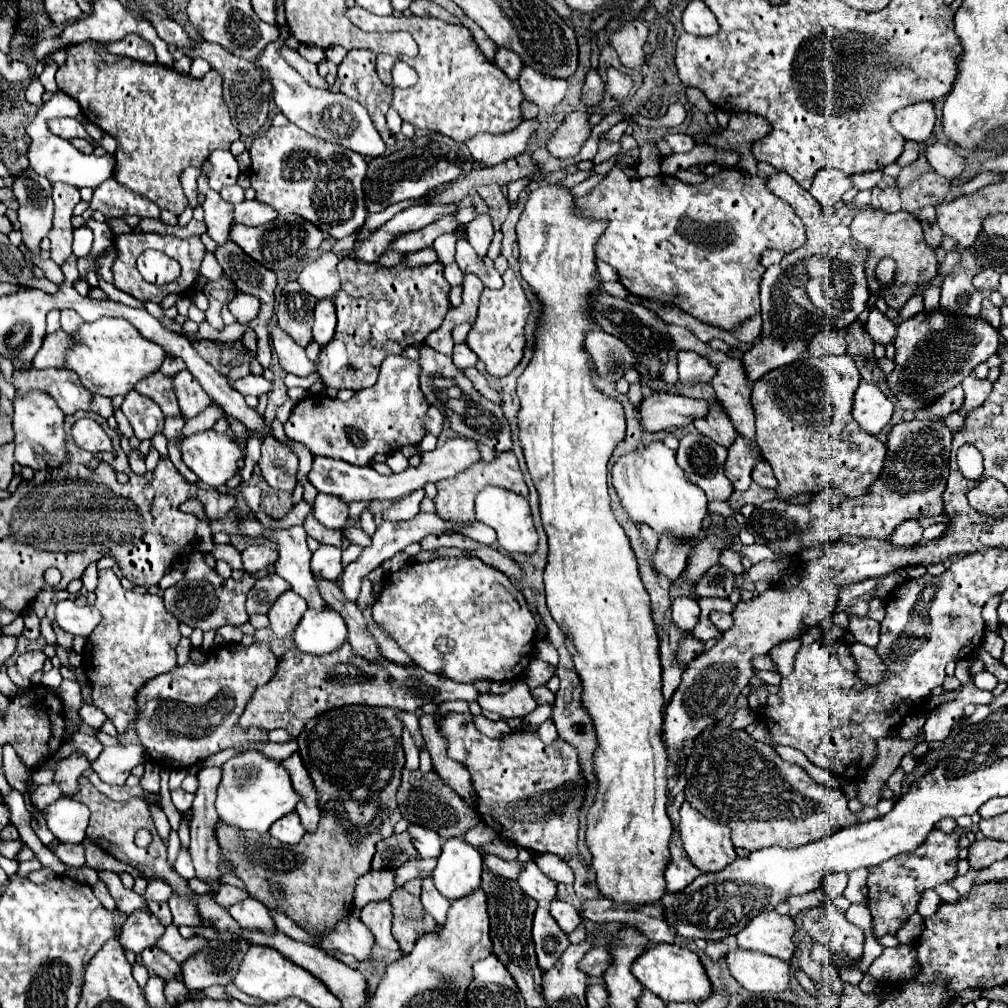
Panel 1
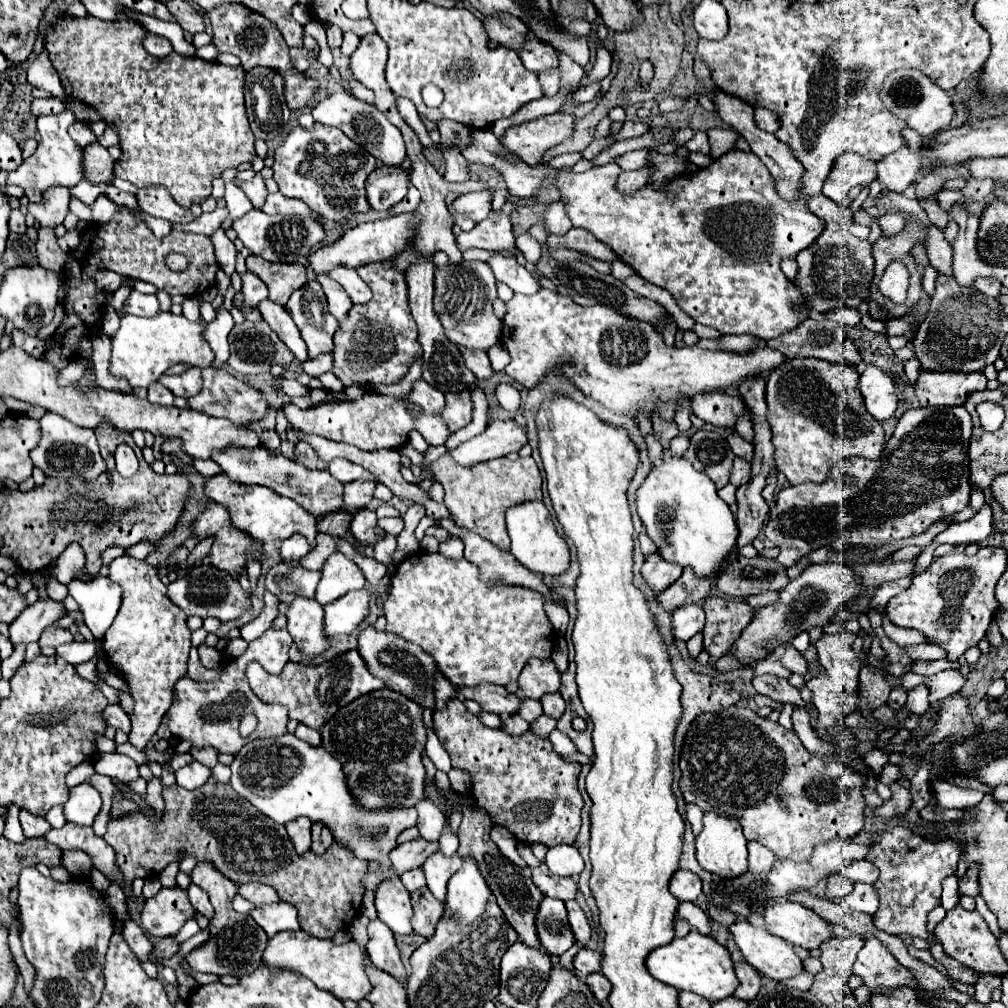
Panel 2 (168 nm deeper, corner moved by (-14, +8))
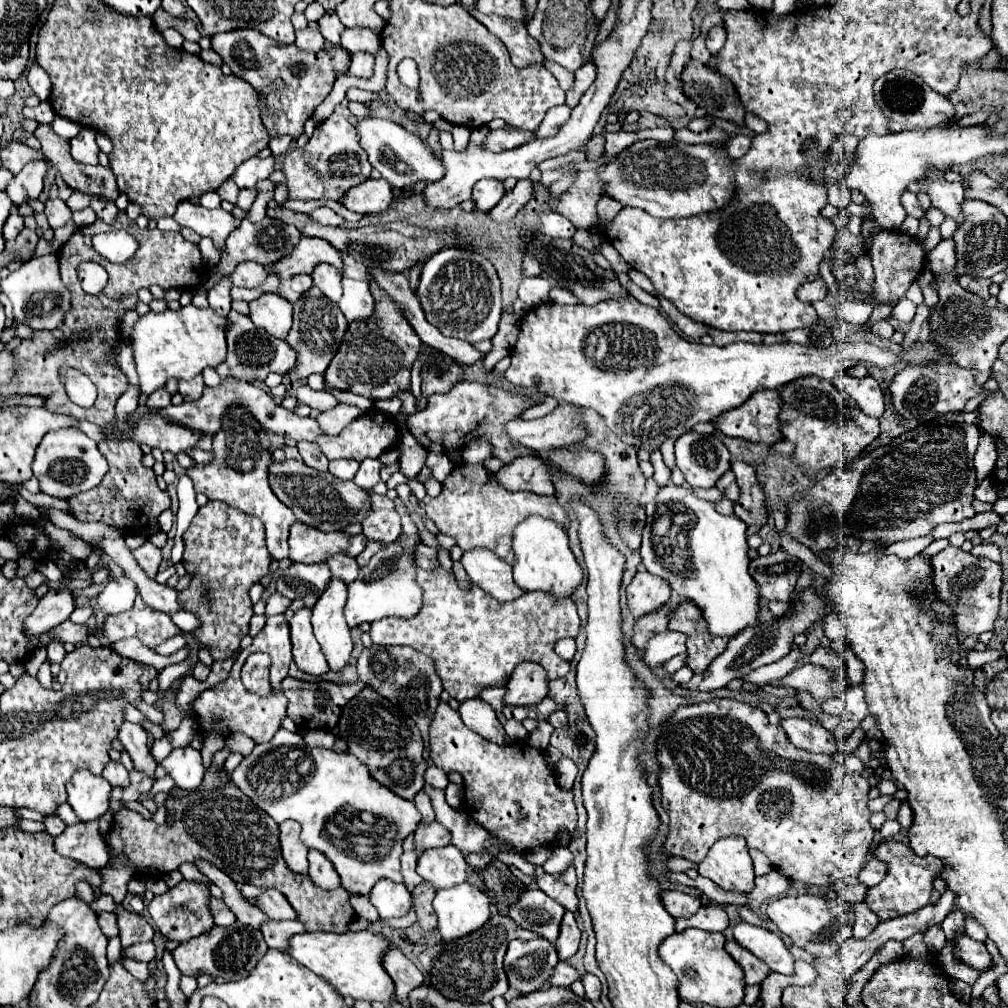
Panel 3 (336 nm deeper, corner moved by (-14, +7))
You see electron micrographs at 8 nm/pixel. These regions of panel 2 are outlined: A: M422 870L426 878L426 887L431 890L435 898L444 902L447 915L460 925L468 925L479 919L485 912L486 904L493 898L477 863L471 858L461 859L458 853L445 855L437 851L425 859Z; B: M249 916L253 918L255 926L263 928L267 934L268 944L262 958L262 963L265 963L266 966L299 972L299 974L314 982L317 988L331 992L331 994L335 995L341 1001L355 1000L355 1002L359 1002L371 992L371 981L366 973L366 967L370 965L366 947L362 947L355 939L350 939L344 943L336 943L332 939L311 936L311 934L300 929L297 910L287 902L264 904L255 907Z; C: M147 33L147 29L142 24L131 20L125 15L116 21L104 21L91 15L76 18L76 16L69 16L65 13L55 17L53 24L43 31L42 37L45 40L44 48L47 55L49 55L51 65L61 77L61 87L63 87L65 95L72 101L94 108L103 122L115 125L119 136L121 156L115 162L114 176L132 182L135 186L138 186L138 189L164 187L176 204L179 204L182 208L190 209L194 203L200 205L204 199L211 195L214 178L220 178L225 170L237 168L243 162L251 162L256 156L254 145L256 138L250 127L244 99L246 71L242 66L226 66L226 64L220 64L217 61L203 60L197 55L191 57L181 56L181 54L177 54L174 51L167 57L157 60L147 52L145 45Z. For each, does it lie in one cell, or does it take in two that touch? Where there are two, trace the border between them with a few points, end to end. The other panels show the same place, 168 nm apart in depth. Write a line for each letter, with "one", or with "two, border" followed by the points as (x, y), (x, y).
A: two, border (462, 859), (459, 869), (446, 883), (444, 901)
B: two, border (299, 929), (278, 931), (268, 939)
C: one

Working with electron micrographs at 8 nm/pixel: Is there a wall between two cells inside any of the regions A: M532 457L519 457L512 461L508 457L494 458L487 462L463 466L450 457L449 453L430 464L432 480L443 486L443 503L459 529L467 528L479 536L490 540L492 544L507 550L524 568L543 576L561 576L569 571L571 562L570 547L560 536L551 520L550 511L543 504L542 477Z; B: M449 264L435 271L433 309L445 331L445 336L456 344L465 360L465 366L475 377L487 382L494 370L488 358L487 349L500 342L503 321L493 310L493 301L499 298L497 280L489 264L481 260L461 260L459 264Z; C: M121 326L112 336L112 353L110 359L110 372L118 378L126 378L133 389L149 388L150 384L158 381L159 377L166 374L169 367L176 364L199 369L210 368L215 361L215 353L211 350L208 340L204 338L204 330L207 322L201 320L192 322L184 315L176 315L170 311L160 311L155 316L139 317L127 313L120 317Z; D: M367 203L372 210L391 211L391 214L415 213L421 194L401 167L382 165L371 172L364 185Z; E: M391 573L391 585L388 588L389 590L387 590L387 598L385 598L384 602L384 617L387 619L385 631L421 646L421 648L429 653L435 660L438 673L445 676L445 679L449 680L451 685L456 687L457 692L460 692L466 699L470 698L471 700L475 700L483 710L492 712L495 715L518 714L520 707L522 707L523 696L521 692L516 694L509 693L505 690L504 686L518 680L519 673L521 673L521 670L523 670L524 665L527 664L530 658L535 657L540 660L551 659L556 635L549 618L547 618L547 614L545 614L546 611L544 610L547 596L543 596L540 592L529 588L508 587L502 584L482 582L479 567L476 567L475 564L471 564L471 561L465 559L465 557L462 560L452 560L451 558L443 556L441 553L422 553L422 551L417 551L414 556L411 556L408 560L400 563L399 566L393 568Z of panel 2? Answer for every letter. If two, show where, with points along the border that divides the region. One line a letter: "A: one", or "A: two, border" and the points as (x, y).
A: two, border (541, 501), (533, 500), (518, 503), (505, 512), (506, 534), (510, 540), (509, 550)
B: two, border (457, 345), (482, 348), (486, 351)
C: one
D: two, border (409, 180), (406, 193), (390, 210)
E: two, border (503, 687), (495, 683), (483, 682), (477, 686), (460, 686), (457, 689)

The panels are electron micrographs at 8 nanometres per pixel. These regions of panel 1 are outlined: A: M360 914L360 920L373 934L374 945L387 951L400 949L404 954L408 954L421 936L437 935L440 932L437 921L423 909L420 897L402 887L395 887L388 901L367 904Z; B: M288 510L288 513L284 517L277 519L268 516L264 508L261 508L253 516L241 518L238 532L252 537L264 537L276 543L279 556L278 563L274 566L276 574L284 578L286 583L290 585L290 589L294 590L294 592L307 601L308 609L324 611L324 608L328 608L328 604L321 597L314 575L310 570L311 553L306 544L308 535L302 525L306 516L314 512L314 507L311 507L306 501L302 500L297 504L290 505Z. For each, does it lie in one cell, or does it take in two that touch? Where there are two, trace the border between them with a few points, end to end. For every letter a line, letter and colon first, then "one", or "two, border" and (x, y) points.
A: two, border (388, 900), (392, 914), (391, 934), (400, 948)
B: two, border (253, 516), (265, 526), (272, 528), (285, 529), (293, 524), (301, 525)

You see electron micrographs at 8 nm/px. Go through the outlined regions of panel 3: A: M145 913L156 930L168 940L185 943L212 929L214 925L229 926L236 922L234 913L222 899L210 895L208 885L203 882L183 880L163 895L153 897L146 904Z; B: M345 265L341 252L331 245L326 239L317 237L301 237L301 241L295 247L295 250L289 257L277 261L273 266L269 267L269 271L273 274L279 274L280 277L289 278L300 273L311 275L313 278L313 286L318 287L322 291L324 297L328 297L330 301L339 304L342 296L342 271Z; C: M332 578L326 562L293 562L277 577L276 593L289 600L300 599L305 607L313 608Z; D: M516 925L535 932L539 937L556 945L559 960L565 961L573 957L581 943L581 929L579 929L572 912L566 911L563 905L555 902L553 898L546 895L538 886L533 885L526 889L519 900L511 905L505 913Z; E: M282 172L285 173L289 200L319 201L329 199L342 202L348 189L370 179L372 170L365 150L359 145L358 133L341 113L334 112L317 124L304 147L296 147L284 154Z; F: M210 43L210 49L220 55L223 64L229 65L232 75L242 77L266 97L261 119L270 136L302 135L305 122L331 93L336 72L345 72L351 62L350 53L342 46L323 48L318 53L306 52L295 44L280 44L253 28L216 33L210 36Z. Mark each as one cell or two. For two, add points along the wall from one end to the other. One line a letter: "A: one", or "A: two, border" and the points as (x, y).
A: two, border (212, 896), (207, 901), (207, 906), (214, 924)
B: two, border (341, 272), (331, 264), (321, 262), (312, 270), (311, 275)
C: one
D: two, border (567, 911), (561, 919), (559, 934), (554, 943)
E: one
F: one

